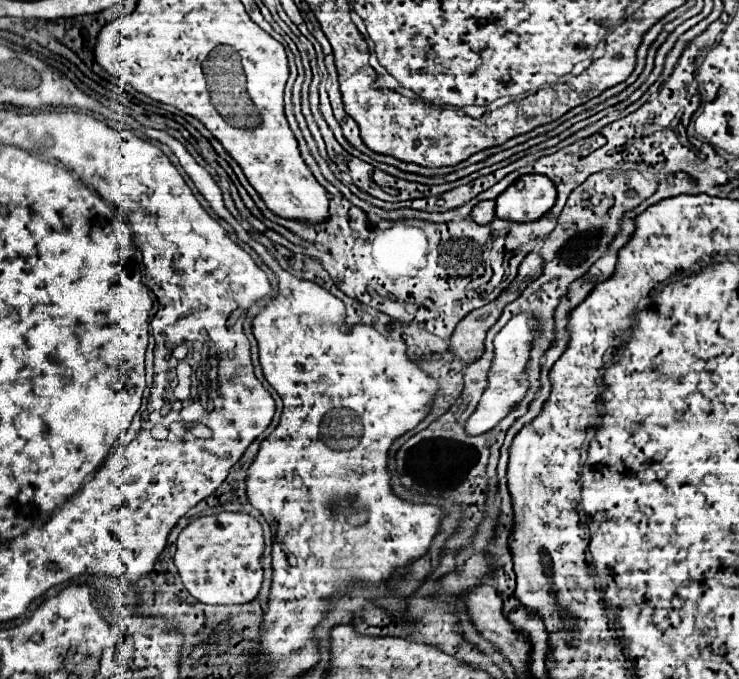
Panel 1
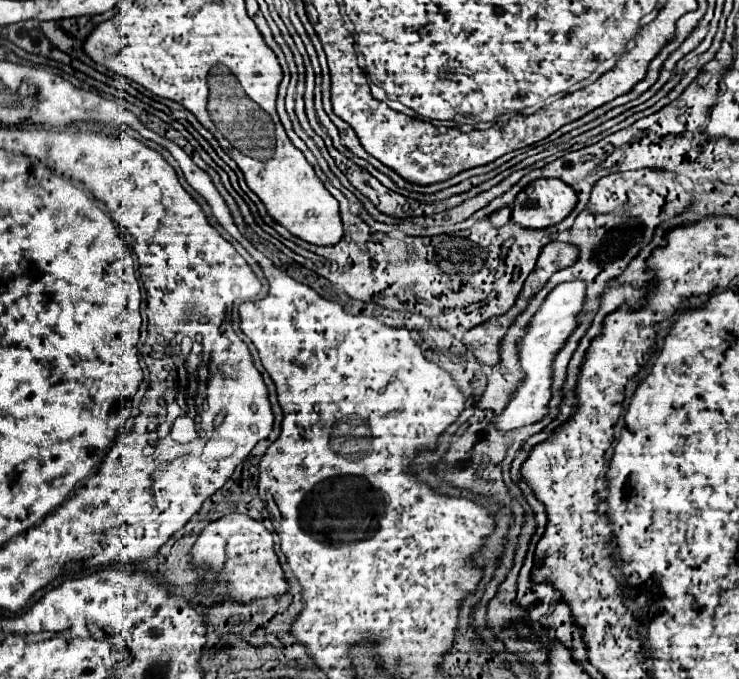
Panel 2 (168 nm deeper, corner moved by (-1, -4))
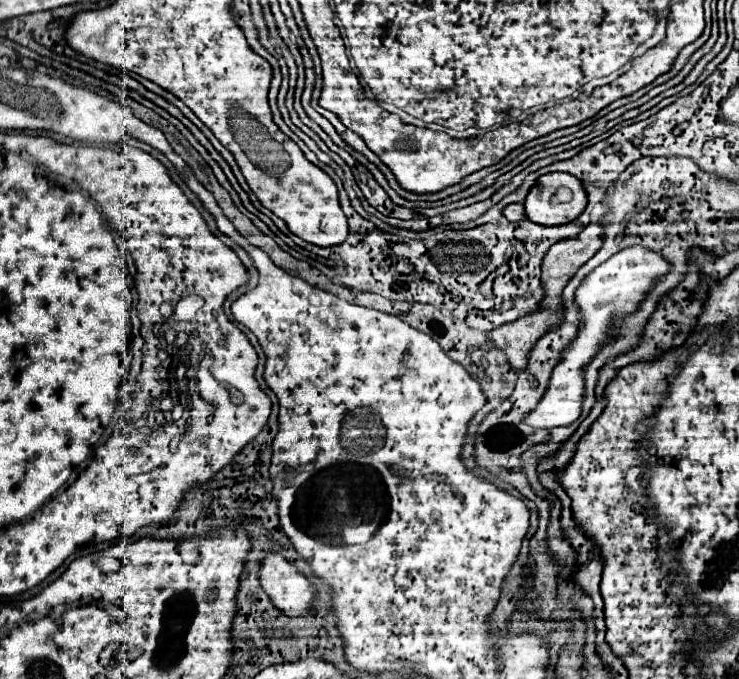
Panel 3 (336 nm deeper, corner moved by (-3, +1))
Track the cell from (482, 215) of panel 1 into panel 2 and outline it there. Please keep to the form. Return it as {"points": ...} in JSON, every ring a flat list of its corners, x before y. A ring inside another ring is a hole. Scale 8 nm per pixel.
{"points":[[500,208,500,210,496,210,488,220,490,220,490,224,494,224,494,226,504,226,504,224,510,222,510,214,512,214,512,208]]}

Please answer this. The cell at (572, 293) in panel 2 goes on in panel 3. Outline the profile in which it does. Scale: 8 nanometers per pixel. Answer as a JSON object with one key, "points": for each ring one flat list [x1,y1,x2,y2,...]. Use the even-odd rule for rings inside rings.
{"points":[[634,245,626,247,614,257,610,257,606,263,596,267,592,273,588,273,582,283,578,285,574,293,574,301,578,305,580,325,576,337,570,341,570,345,560,353,560,363,552,369,552,375,548,379,548,391,532,409,530,415,524,417,526,425,532,427,558,427,568,425,578,419,580,407,582,407,582,395,584,395,584,379,582,379,582,367,596,355,598,347,608,341,610,337,610,321,618,313,632,313,638,303,644,299,646,291,654,285,654,281,668,273,668,263,654,251,648,251,646,247]]}

